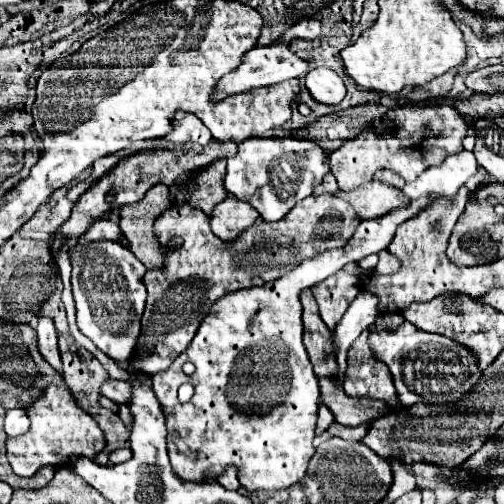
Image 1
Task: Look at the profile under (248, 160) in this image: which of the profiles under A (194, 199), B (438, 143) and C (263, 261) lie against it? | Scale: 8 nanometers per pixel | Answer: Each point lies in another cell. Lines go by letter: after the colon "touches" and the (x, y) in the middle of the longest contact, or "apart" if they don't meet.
A: touches (224, 178)
B: touches (328, 163)
C: touches (287, 213)

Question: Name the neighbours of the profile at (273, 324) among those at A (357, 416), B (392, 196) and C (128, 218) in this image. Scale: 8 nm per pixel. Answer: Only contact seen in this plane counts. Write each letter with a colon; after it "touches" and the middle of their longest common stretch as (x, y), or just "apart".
A: touches (319, 390)
B: touches (387, 213)
C: apart

